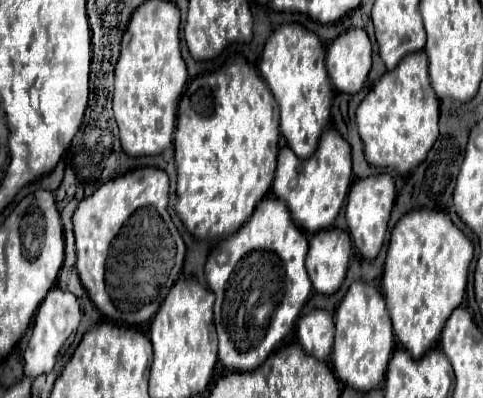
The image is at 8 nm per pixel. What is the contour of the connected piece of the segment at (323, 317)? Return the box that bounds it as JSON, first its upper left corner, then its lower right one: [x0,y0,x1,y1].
[297,309,335,361]

